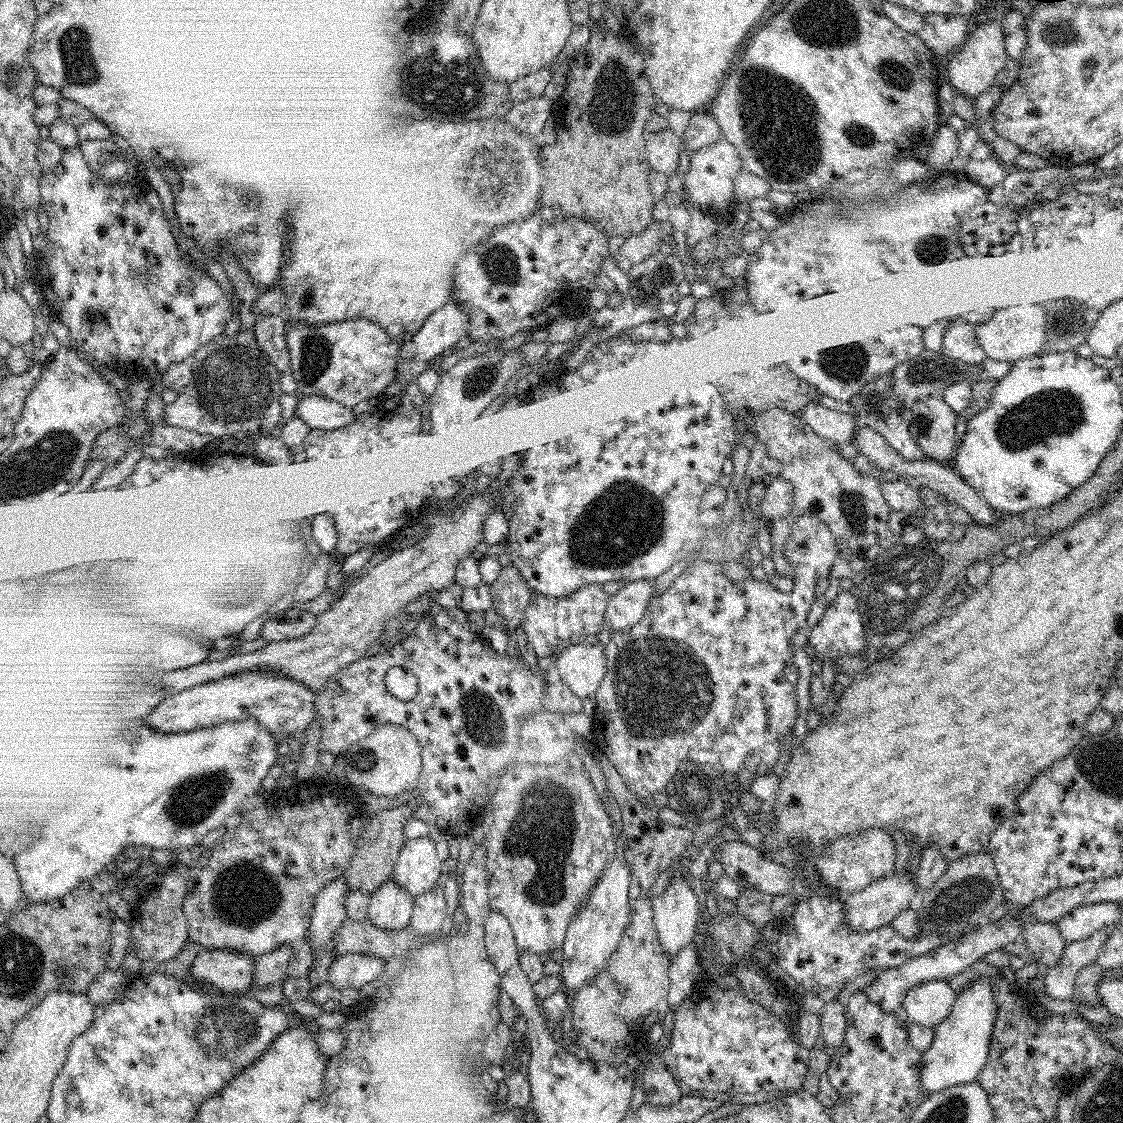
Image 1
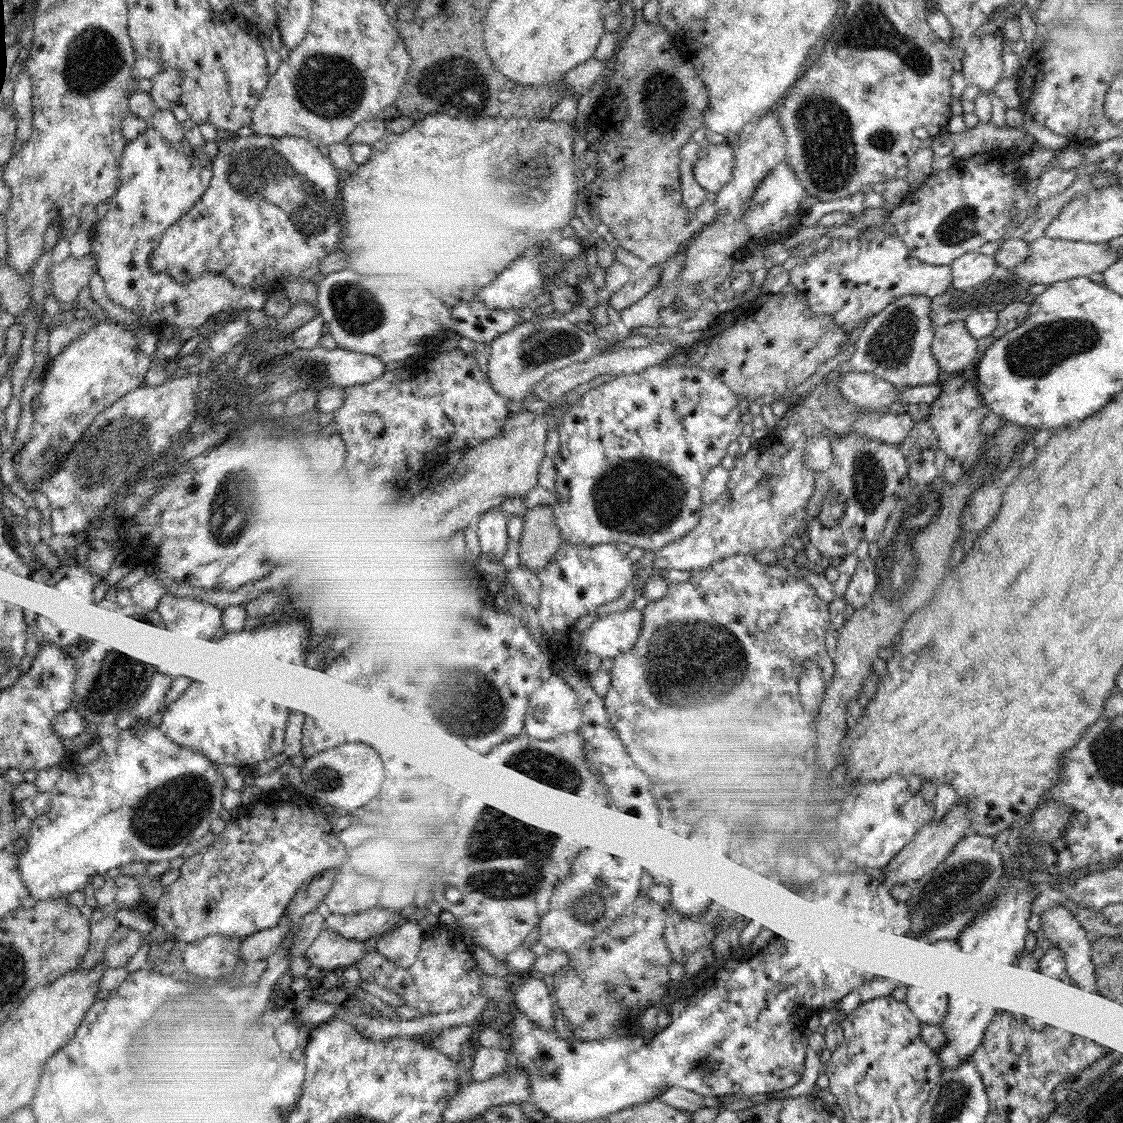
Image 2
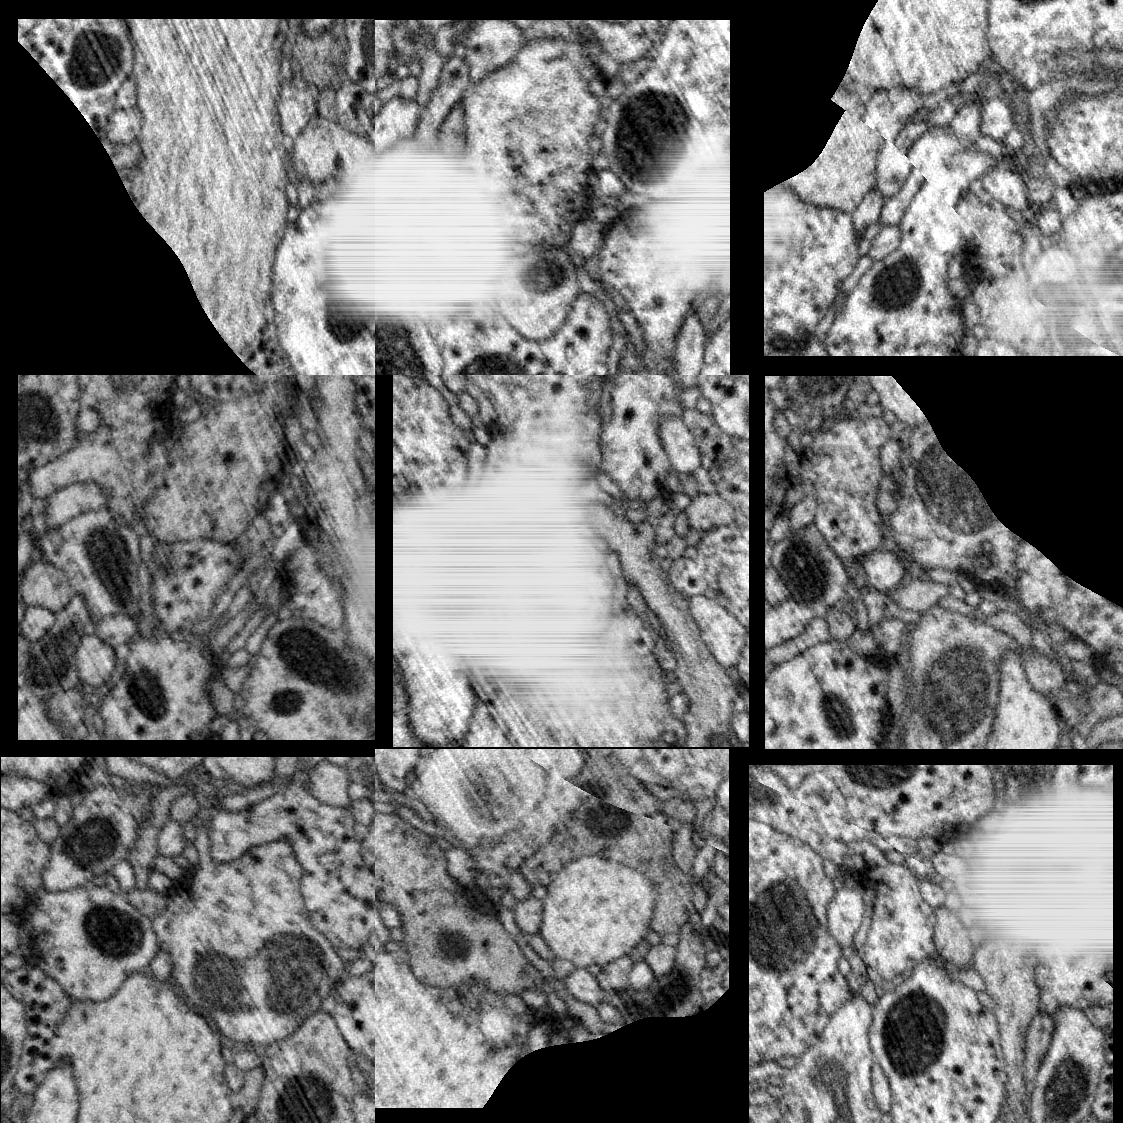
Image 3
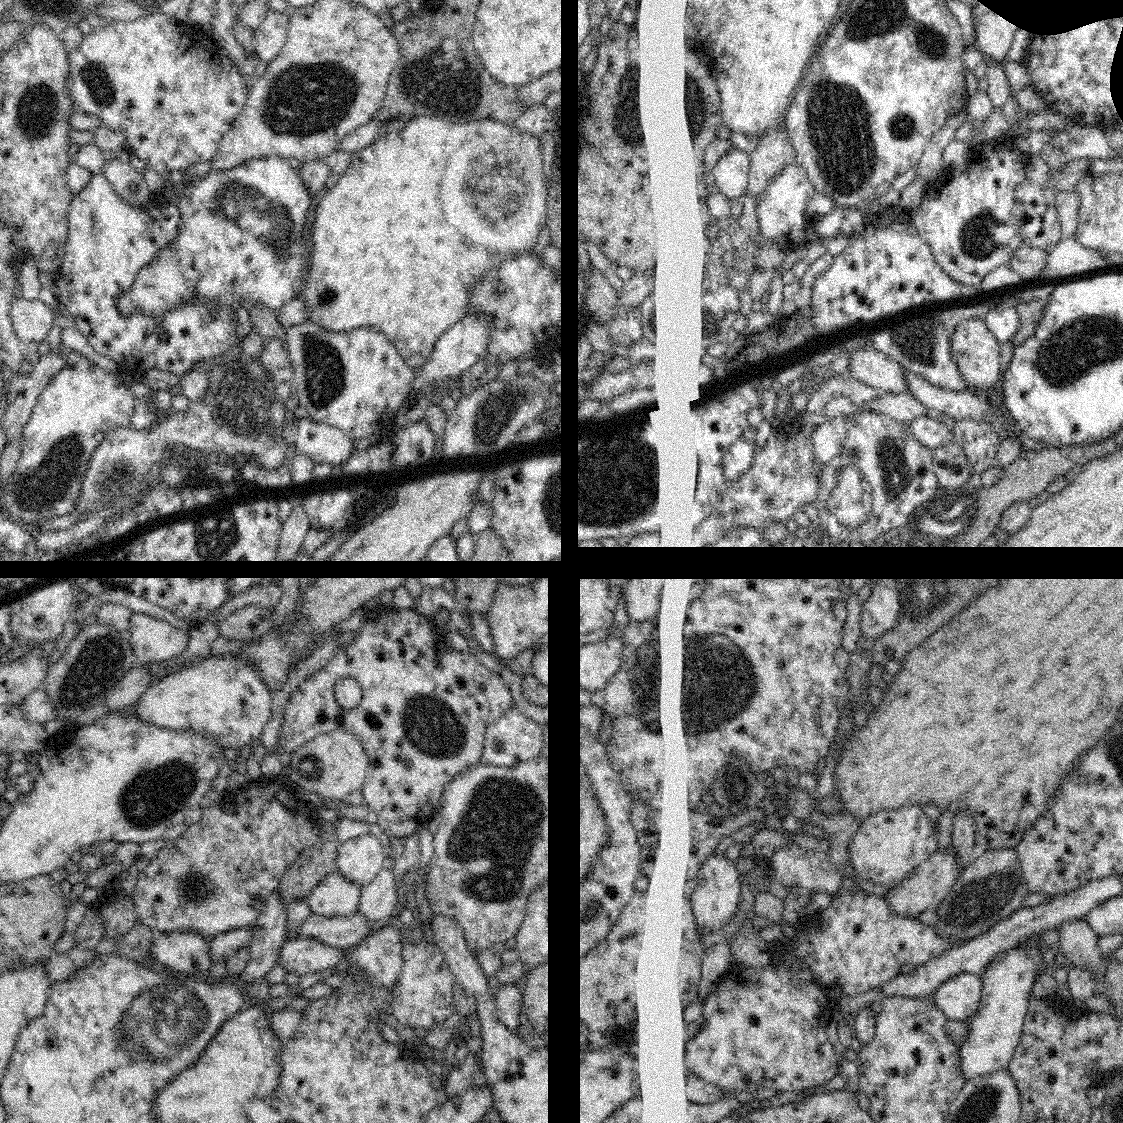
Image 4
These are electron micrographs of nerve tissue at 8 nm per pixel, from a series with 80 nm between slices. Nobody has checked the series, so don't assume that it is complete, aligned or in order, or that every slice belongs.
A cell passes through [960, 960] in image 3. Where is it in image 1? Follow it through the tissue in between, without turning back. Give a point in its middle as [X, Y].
[511, 596]

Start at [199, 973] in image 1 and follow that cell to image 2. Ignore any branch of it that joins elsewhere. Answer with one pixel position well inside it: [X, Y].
[212, 957]

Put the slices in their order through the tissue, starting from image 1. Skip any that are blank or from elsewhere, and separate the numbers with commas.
1, 4, 2, 3

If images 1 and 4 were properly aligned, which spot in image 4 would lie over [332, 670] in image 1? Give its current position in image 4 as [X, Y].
[287, 676]

